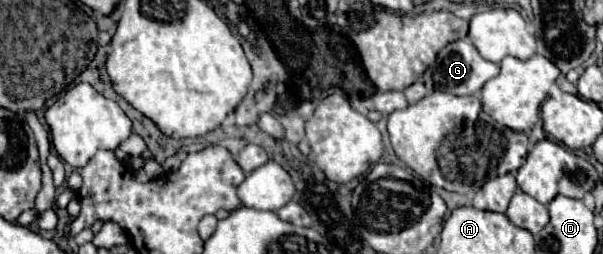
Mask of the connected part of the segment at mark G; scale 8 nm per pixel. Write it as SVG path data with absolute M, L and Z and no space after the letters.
M468 39L448 43L438 53L432 67L434 89L444 89L452 95L480 93L484 83L498 73L500 67L492 61L486 61Z

